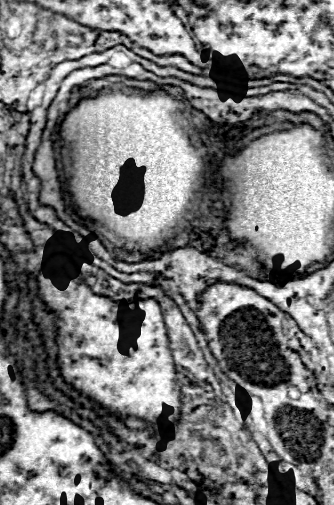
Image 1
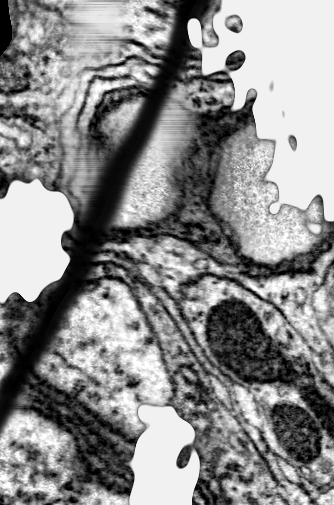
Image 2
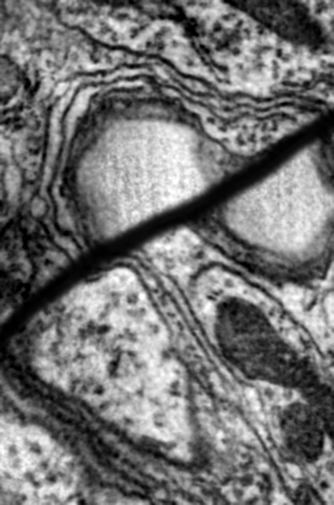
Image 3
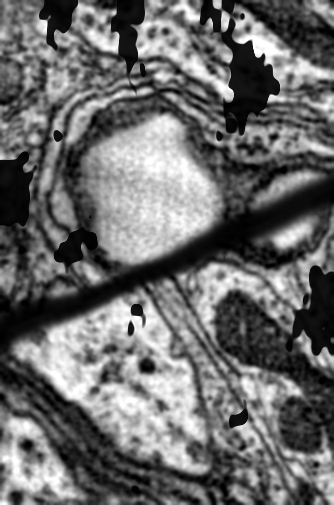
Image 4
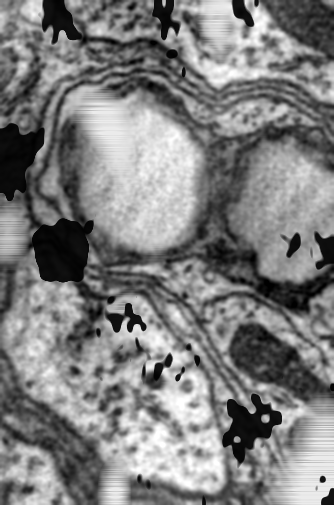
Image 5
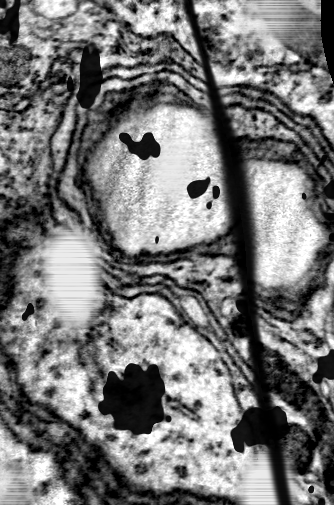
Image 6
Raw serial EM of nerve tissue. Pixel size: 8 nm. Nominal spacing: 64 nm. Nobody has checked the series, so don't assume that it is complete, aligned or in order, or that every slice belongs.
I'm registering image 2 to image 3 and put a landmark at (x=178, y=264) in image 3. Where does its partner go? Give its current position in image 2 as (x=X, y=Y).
(x=172, y=278)

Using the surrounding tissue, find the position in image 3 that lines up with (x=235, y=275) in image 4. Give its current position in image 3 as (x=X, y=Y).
(x=243, y=292)

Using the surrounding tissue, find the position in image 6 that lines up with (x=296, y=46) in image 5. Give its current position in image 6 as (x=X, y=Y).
(x=278, y=50)

